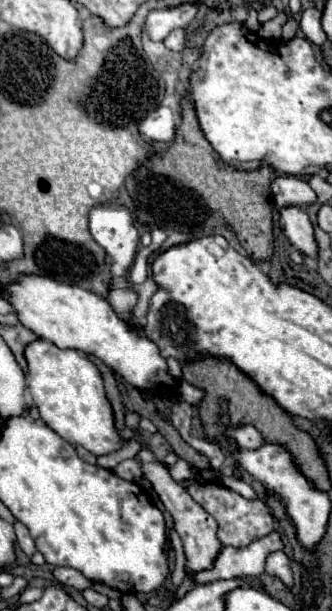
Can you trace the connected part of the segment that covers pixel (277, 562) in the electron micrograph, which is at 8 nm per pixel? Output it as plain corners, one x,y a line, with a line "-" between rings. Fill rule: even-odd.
273,551
273,555
269,555
269,559
265,561
265,571
269,575
279,577
287,587
291,587
293,577
291,577
291,567
289,567
289,557
283,551

